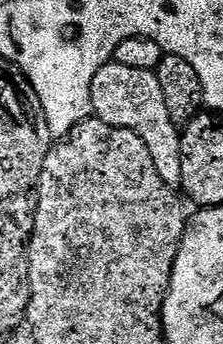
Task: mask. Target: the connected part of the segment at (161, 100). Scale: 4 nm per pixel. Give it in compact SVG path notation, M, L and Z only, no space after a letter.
M112 59L91 81L91 111L105 123L122 125L145 139L161 179L169 186L181 186L181 129L173 123L169 107L165 107L165 91L161 91L158 72L121 67Z

